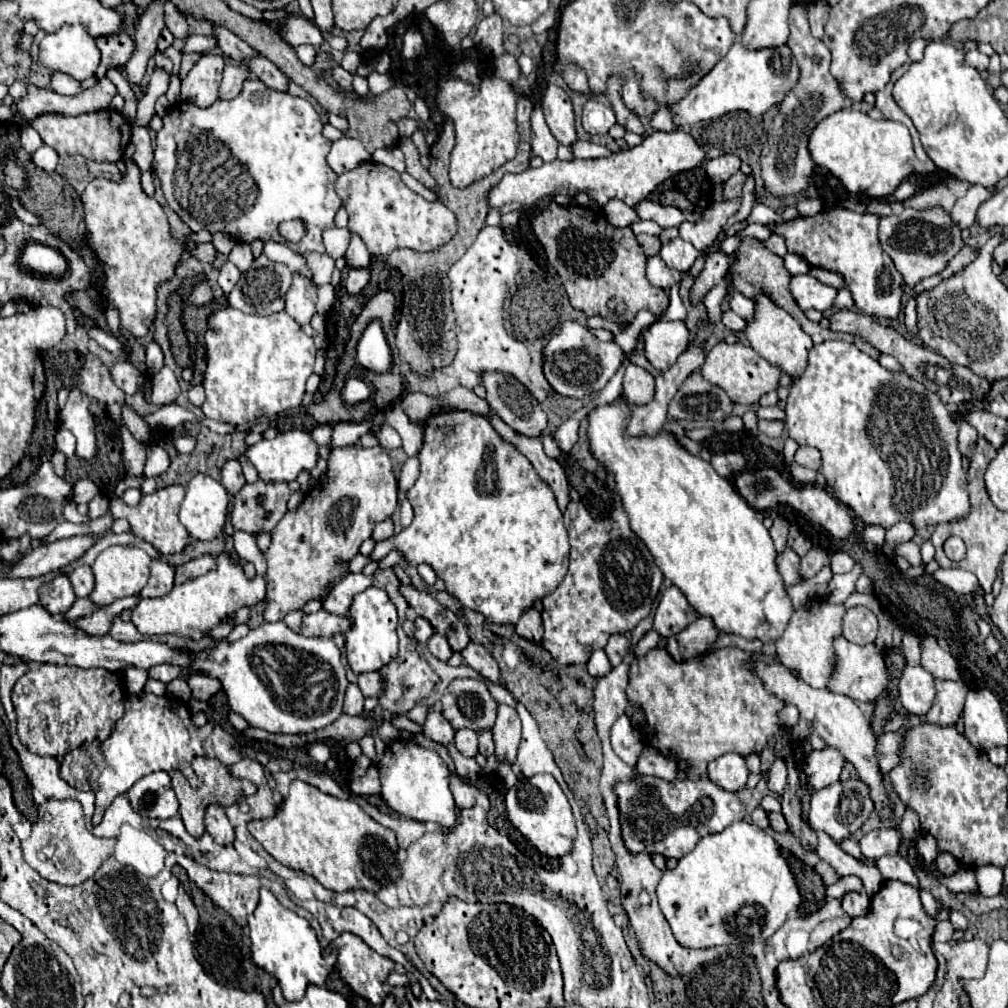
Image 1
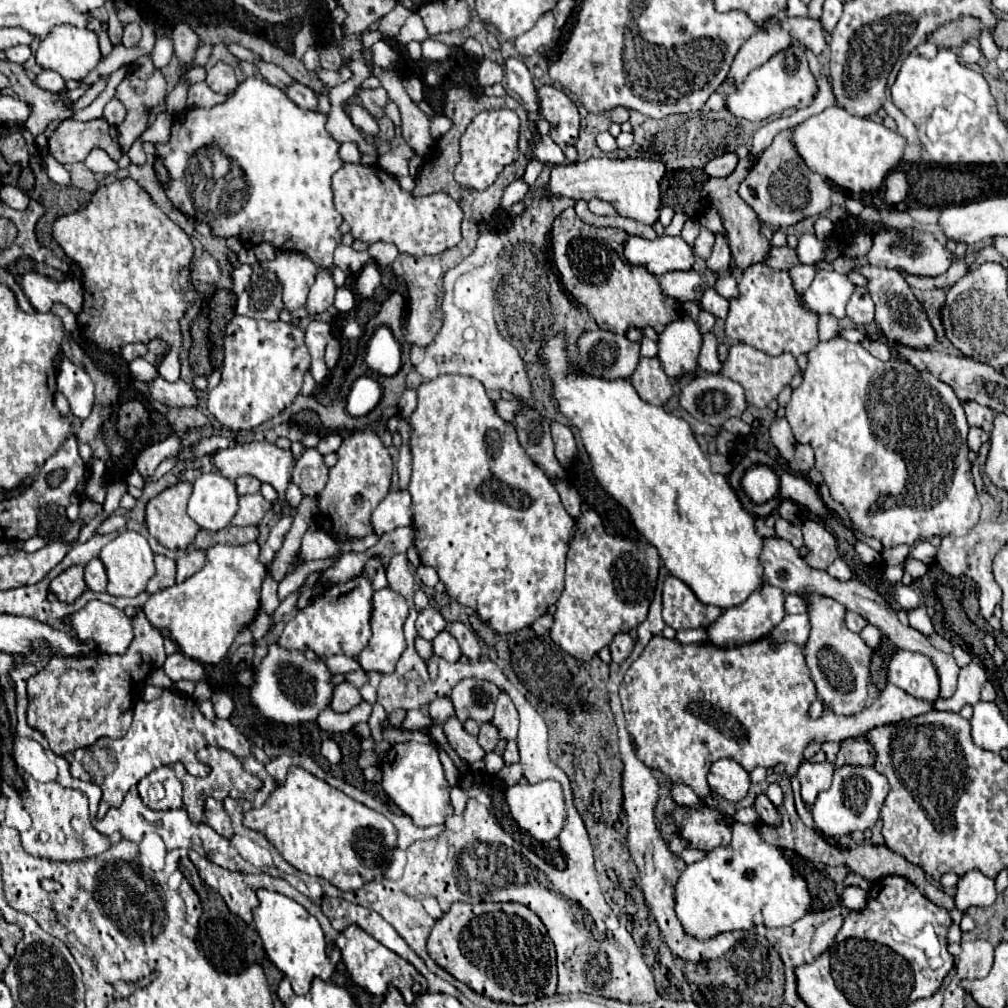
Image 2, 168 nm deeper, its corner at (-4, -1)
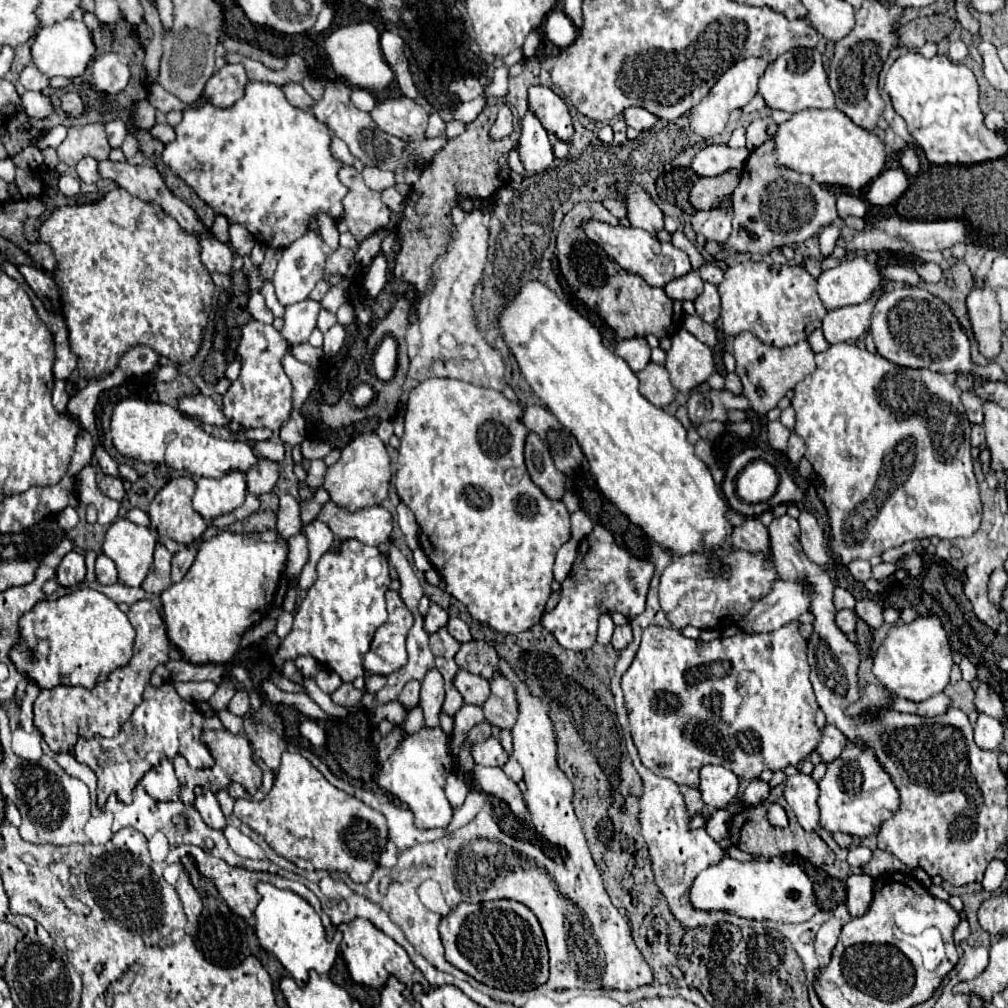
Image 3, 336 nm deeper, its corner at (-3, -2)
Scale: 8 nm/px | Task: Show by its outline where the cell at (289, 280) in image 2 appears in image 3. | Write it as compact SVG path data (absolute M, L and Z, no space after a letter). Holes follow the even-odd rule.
M311 228L299 240L295 240L289 248L283 250L283 256L281 256L275 276L273 276L277 300L281 304L283 304L283 300L305 300L311 294L311 290L315 288L315 284L321 280L323 266L325 266L325 246L323 246L319 230Z

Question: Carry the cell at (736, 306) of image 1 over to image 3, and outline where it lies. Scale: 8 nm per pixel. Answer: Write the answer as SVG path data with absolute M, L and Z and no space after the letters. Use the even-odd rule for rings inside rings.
M707 262L707 264L703 264L703 266L699 268L699 276L701 276L705 282L711 282L711 284L715 284L715 286L719 286L719 284L723 282L723 272L721 272L717 266L713 266L711 262Z

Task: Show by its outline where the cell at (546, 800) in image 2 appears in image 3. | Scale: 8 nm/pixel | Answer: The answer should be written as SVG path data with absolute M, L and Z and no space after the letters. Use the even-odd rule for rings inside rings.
M475 766L473 770L475 780L479 782L479 786L483 788L483 792L489 792L501 800L505 800L511 808L511 812L521 818L521 820L529 820L529 810L525 806L523 800L523 792L519 790L519 786L509 780L505 776L505 772L501 768L485 768L485 766Z

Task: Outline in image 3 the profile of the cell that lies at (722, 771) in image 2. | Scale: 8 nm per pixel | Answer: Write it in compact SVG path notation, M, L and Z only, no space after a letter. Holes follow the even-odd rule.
M703 766L699 784L703 802L713 808L727 808L739 790L739 778L723 766Z

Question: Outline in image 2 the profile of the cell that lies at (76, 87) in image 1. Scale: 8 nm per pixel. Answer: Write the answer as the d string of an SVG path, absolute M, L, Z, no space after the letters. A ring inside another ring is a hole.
M40 71L34 79L34 85L40 87L40 89L46 89L46 91L52 91L52 93L58 93L66 87L66 81L54 73L54 71Z

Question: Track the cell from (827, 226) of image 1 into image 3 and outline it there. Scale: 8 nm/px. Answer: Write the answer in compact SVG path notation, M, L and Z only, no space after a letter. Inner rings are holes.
M895 286L881 294L871 314L871 330L877 352L905 368L929 368L945 374L979 374L991 380L1005 380L1005 372L999 364L977 366L971 362L969 338L961 330L957 318L949 306L929 294L925 288Z

